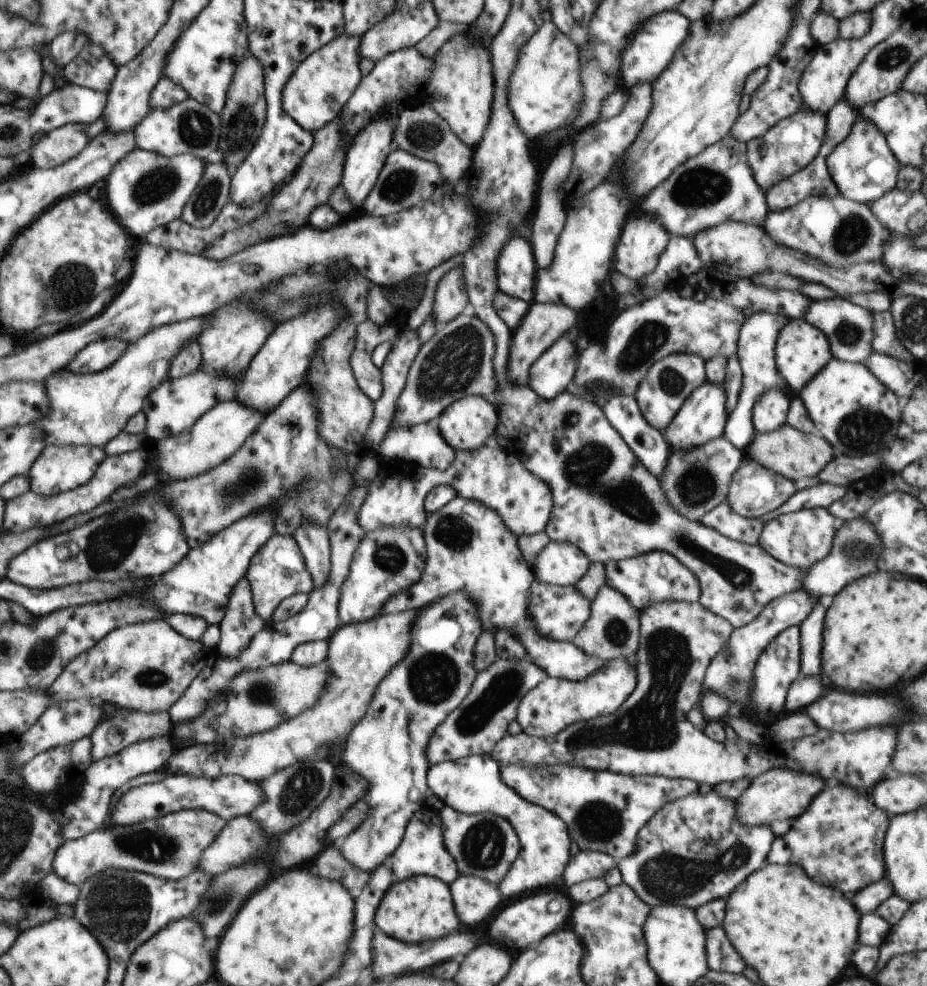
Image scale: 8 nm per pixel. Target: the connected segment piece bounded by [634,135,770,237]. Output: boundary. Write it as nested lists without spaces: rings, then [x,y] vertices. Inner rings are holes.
[[[728,135],[728,138],[706,148],[700,156],[694,156],[686,164],[678,166],[674,174],[651,190],[634,210],[640,208],[644,216],[659,219],[666,232],[675,237],[692,237],[726,221],[764,226],[770,208],[766,192],[754,180],[747,148],[747,143]]]

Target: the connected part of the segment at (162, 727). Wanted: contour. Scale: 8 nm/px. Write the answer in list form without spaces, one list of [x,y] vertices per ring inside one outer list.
[[[114,710],[89,736],[93,741],[93,761],[118,754],[124,748],[152,737],[166,737],[170,732],[172,721],[168,712]]]

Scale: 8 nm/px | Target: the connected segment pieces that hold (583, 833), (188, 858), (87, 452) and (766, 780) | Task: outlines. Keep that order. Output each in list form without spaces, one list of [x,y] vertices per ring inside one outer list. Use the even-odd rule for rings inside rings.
[[[510,765],[506,767],[500,767],[500,776],[502,782],[509,786],[517,792],[523,799],[526,799],[528,802],[532,804],[537,804],[542,808],[546,808],[548,812],[553,812],[566,824],[568,827],[568,832],[572,841],[576,842],[580,848],[580,850],[588,850],[588,852],[601,852],[611,856],[612,858],[619,861],[621,858],[626,858],[626,856],[630,856],[632,852],[634,852],[634,848],[637,847],[638,842],[638,832],[646,826],[646,822],[648,820],[652,820],[652,816],[662,808],[662,806],[666,806],[666,804],[670,804],[670,802],[674,802],[674,800],[678,800],[678,798],[682,798],[683,796],[688,796],[688,794],[692,794],[692,792],[698,792],[699,783],[690,780],[690,779],[671,779],[662,775],[623,775],[622,773],[613,773],[610,771],[598,771],[598,770],[590,770],[582,767],[576,767],[574,765],[550,765],[550,766],[531,766],[524,767],[523,765]]]
[[[184,809],[161,819],[112,828],[104,826],[82,838],[62,843],[57,859],[54,860],[54,872],[56,876],[76,886],[108,868],[147,872],[164,880],[185,879],[193,871],[199,870],[206,848],[214,844],[214,840],[228,824],[217,813],[202,809]]]
[[[49,445],[26,475],[30,491],[47,497],[84,487],[94,478],[98,467],[101,466],[106,457],[107,453],[102,447]]]
[[[772,768],[749,783],[748,788],[735,800],[736,820],[747,827],[770,826],[778,821],[798,819],[812,798],[828,783],[820,776],[794,772],[789,768]]]

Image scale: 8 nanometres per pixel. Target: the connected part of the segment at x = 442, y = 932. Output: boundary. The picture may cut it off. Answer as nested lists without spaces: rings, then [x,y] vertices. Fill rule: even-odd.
[[[420,875],[402,882],[394,881],[378,905],[375,925],[386,936],[406,944],[420,944],[438,940],[459,932],[461,922],[456,916],[450,887],[439,878]]]

